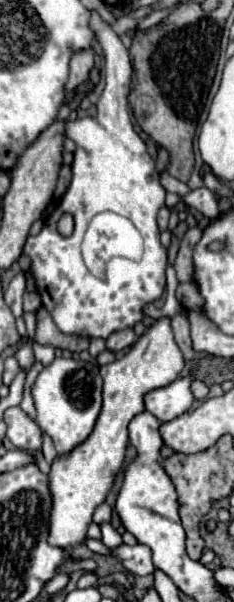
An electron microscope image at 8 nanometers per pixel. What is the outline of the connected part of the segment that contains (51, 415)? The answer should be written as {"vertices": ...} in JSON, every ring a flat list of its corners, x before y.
{"vertices":[[55,358,47,368,43,368,33,386,33,400,37,408,37,424,51,436,57,454,65,456,81,442,89,438,97,416,101,412,101,376,95,362,83,362,73,358]]}

